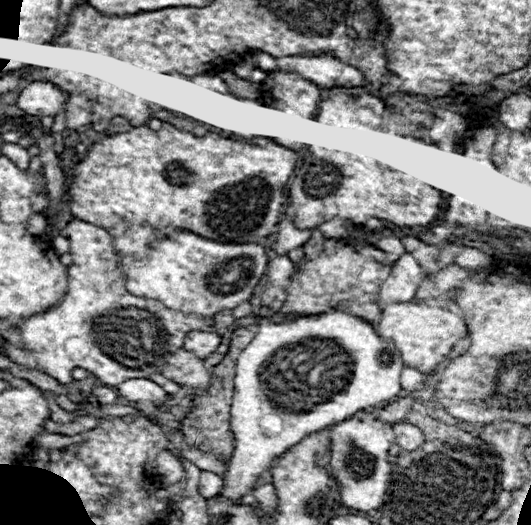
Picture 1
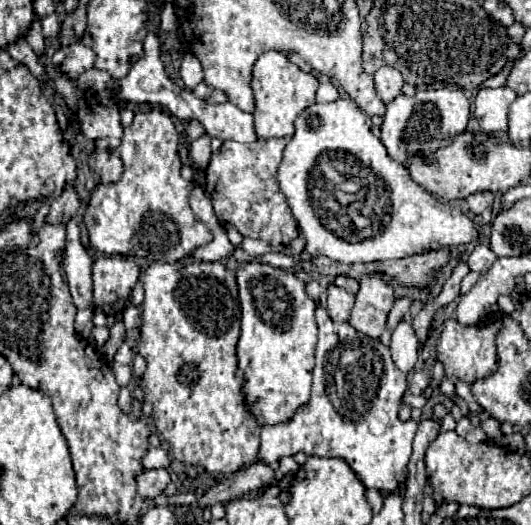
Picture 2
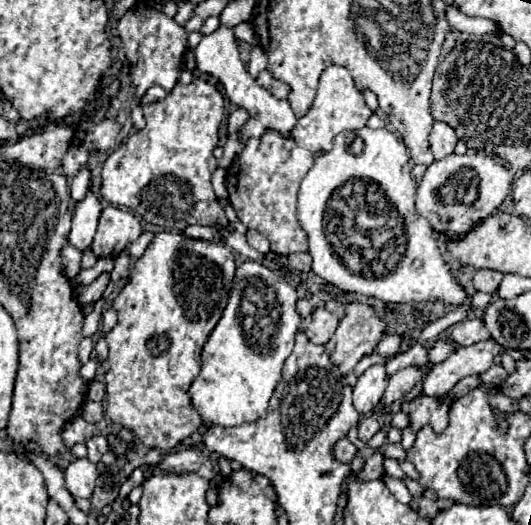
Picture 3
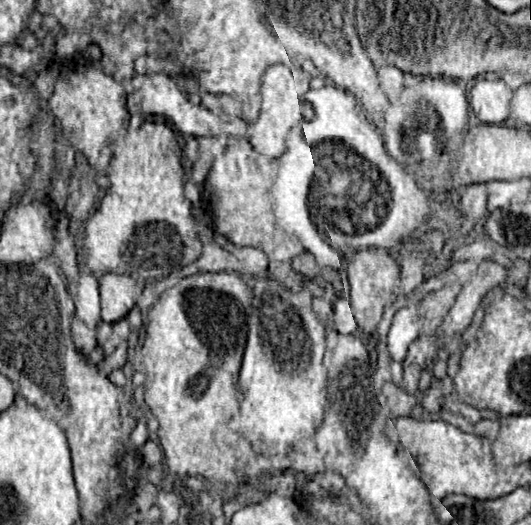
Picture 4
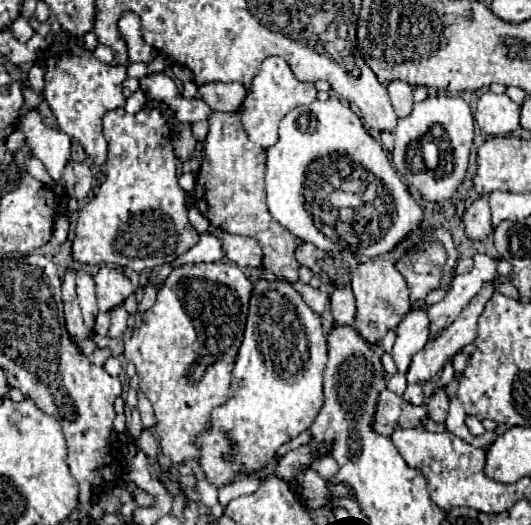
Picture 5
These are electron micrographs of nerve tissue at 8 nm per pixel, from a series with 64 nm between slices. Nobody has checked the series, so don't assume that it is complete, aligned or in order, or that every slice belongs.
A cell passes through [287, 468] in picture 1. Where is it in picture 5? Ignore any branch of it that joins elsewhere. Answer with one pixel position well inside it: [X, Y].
[505, 163]

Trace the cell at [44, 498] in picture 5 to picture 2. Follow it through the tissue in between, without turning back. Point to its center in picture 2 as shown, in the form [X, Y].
[27, 483]

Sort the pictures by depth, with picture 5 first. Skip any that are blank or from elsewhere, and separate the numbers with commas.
5, 4, 3, 2, 1

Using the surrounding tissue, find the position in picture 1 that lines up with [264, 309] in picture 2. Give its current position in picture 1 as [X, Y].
[216, 268]

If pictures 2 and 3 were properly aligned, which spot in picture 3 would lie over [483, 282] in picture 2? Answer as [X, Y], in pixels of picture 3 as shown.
[464, 353]

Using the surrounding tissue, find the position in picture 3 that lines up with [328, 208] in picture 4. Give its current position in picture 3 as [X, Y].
[344, 244]

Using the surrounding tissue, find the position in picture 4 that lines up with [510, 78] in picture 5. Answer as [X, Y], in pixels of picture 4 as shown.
[505, 67]

